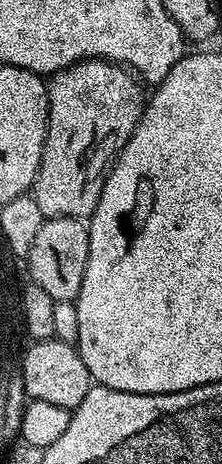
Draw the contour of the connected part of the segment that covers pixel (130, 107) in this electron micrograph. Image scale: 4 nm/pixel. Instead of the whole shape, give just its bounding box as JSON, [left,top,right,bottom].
[31,60,147,220]

